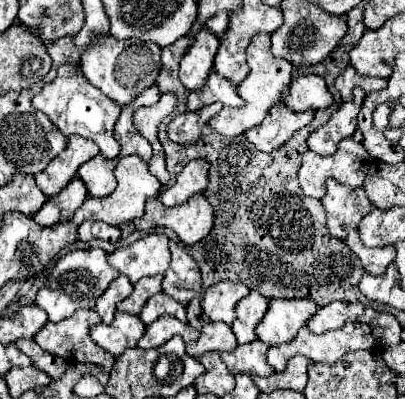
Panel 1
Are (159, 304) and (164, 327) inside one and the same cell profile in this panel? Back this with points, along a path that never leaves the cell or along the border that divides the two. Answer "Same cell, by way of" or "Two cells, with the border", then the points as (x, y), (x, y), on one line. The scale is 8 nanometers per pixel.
Two cells, with the border (146, 326), (156, 321), (156, 319), (162, 317), (162, 315), (171, 315), (173, 318), (182, 321), (182, 323), (187, 323)

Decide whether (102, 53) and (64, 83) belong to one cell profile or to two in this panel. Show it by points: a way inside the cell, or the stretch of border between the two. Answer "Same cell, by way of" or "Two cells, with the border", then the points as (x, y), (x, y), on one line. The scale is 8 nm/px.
Two cells, with the border (79, 65), (86, 79), (89, 79), (92, 85), (98, 87), (100, 91), (103, 91), (110, 99), (113, 99), (121, 106)

